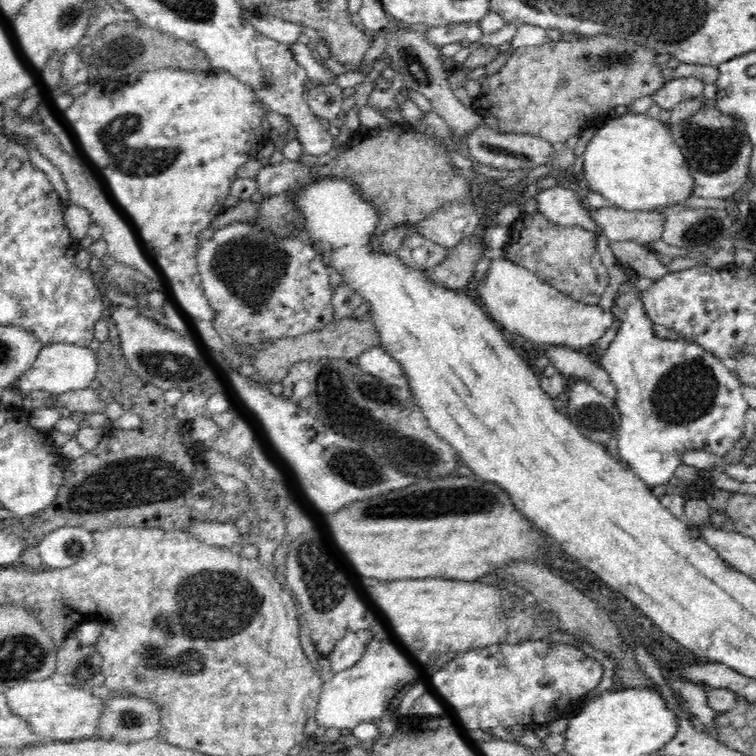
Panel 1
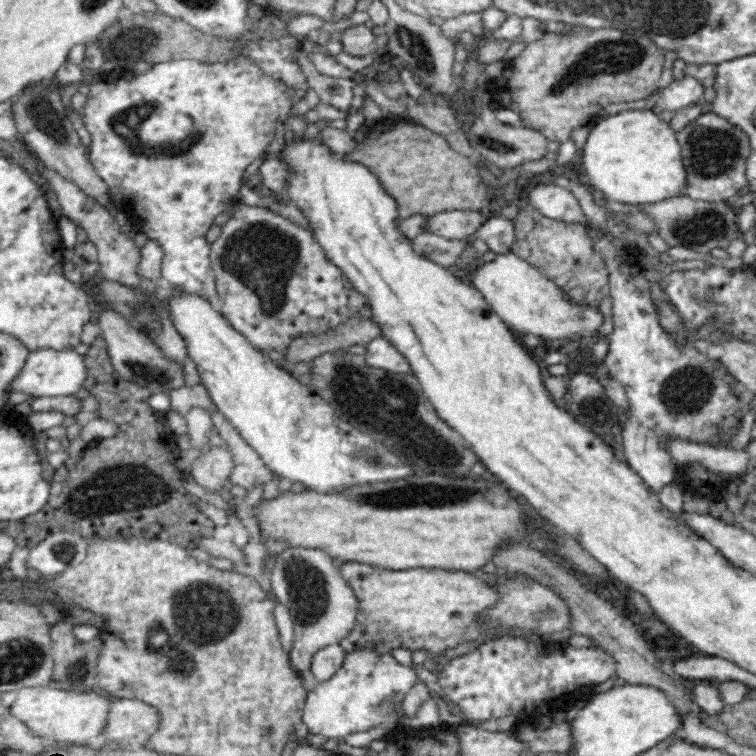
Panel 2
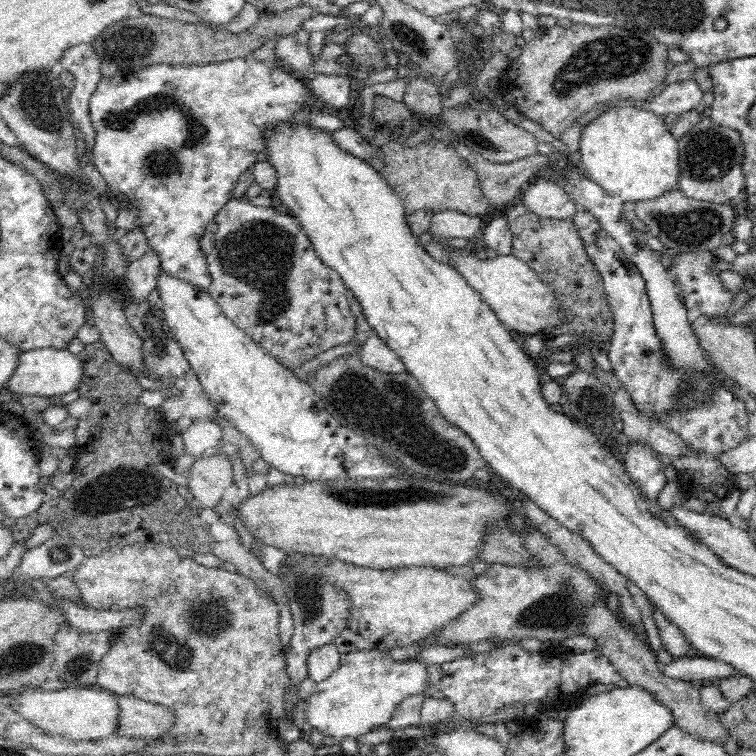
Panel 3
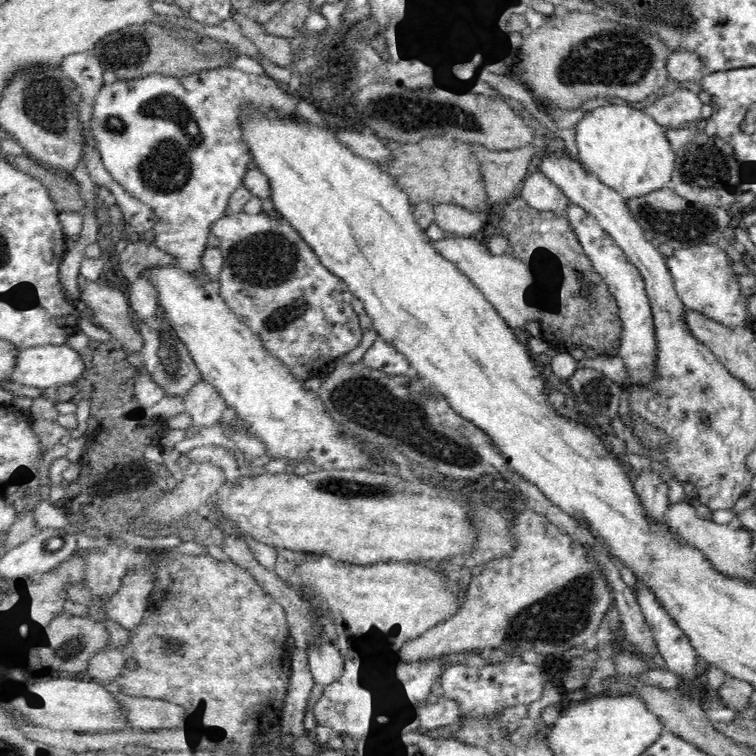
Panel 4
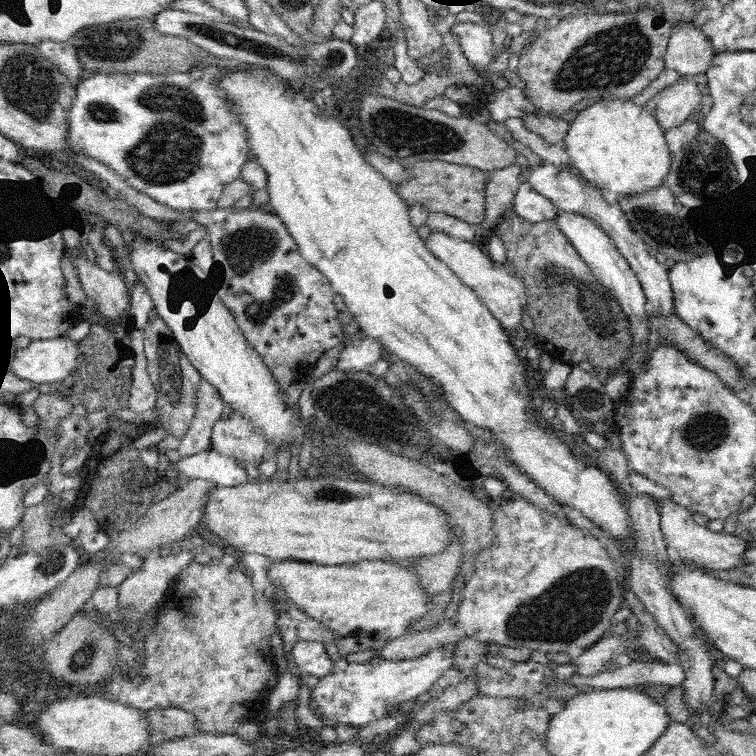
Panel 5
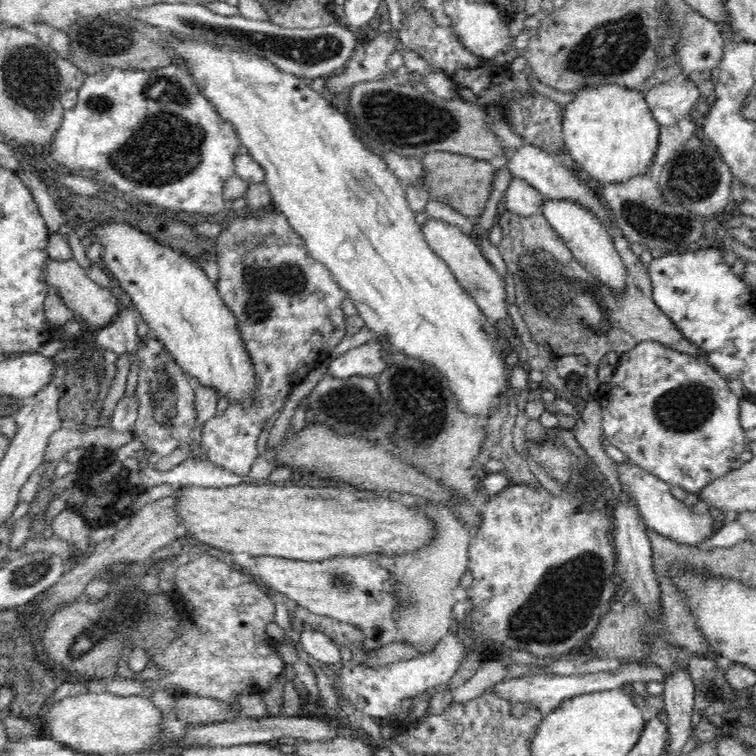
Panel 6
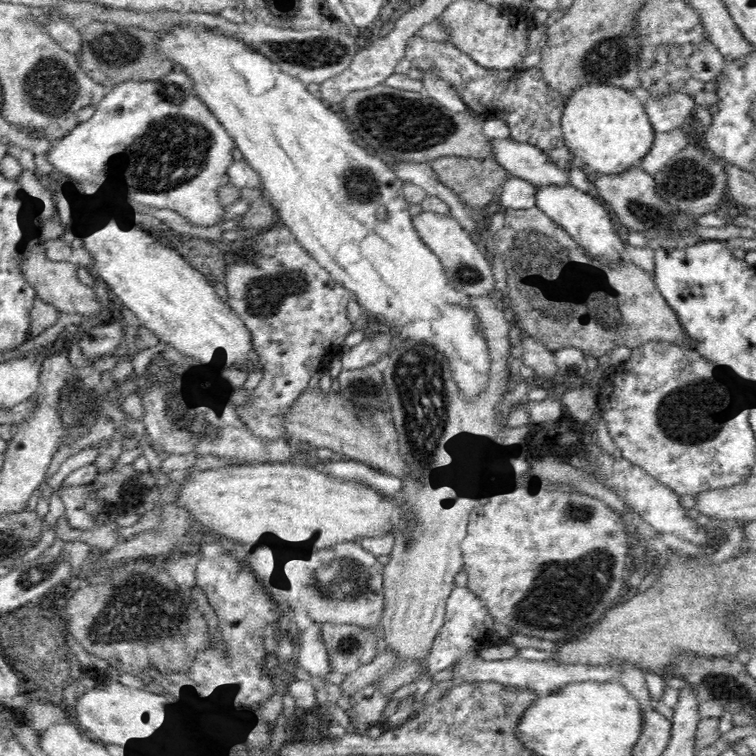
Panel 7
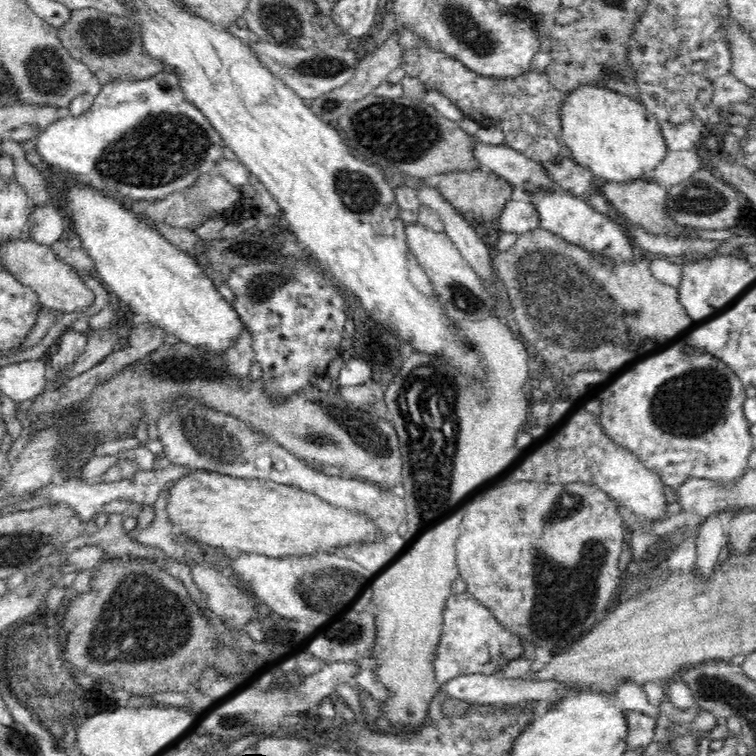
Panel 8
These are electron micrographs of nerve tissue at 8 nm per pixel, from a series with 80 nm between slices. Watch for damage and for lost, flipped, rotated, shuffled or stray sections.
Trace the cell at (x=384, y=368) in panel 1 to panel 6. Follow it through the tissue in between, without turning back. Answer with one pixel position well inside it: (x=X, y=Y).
(x=366, y=359)

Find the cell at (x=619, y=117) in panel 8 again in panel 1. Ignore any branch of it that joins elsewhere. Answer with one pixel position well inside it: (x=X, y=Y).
(x=632, y=160)

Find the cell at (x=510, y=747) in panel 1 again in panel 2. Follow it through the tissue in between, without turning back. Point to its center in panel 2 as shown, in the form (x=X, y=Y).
(x=504, y=747)

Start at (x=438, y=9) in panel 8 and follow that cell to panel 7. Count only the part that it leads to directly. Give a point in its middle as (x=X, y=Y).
(x=497, y=38)

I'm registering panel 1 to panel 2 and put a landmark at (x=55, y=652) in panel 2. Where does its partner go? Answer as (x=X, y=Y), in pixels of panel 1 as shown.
(x=62, y=647)

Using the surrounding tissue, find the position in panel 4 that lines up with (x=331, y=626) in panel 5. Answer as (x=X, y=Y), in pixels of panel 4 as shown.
(x=340, y=628)

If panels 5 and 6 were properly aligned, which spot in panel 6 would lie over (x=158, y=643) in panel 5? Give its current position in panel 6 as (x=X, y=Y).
(x=156, y=637)

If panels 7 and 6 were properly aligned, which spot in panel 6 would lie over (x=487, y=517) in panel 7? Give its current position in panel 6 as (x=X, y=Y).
(x=492, y=515)

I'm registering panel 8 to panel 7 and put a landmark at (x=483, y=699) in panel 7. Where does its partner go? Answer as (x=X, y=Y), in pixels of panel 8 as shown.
(x=488, y=720)

